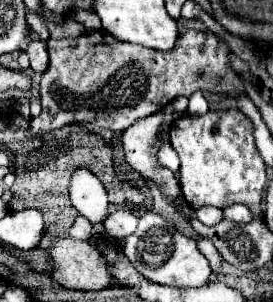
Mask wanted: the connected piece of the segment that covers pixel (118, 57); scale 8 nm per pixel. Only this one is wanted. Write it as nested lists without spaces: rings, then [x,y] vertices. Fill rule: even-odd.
[[[188,29],[180,33],[170,51],[154,51],[118,41],[104,31],[92,31],[76,39],[50,39],[48,53],[50,67],[40,81],[42,113],[30,121],[32,135],[80,121],[126,131],[134,121],[158,113],[176,97],[190,97],[194,91],[224,93],[234,99],[246,95],[242,79],[230,65],[230,47],[212,31]]]

